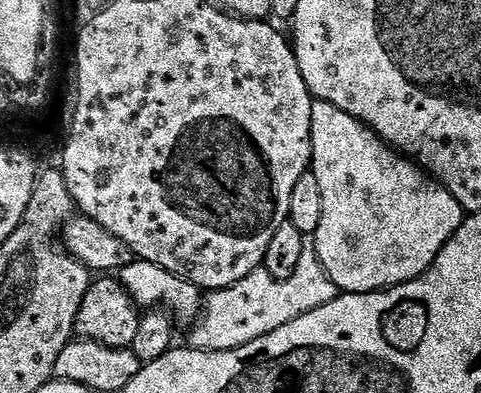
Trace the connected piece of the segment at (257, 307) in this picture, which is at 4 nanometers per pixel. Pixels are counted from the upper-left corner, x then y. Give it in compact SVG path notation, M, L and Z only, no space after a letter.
M307 242L300 266L296 266L296 274L292 274L292 278L277 280L261 267L232 286L213 289L205 297L197 320L193 321L189 347L205 352L223 352L256 342L256 338L264 338L264 334L272 334L272 330L288 326L292 318L300 318L332 302L339 294L340 289L328 278L313 243Z

